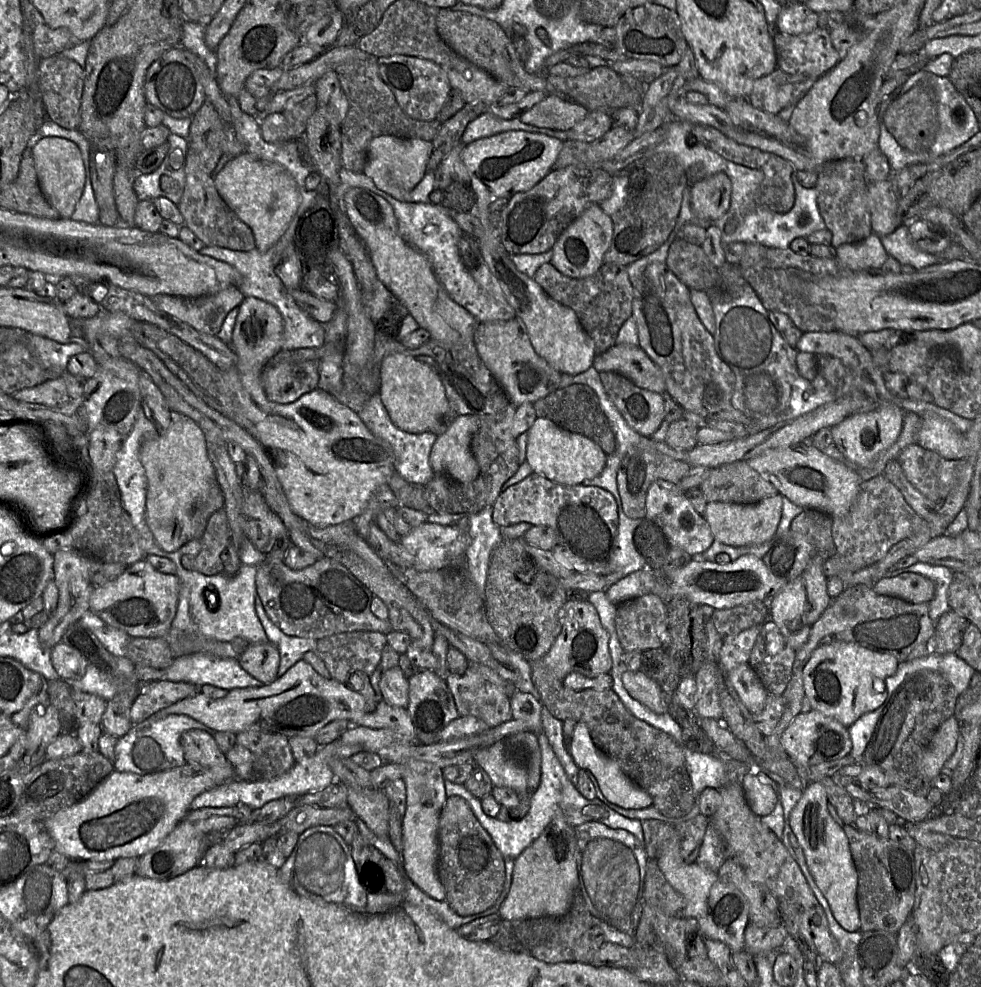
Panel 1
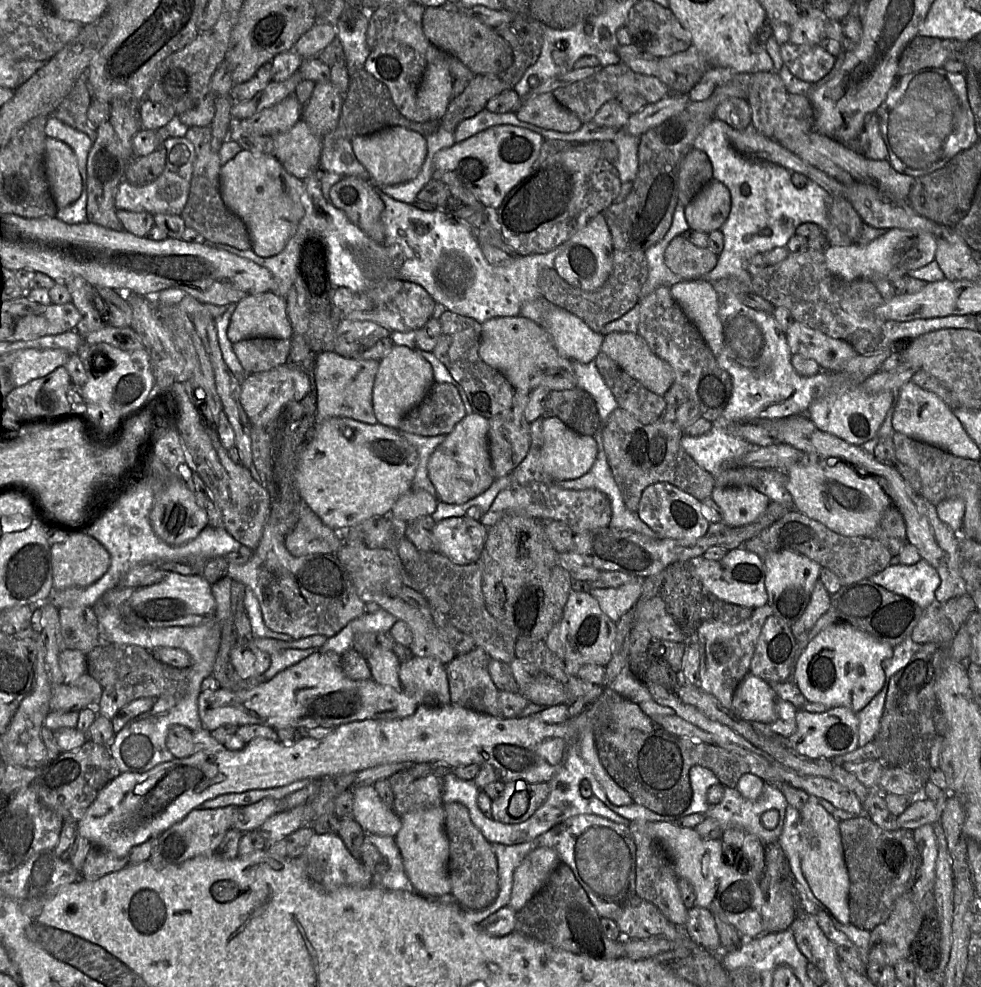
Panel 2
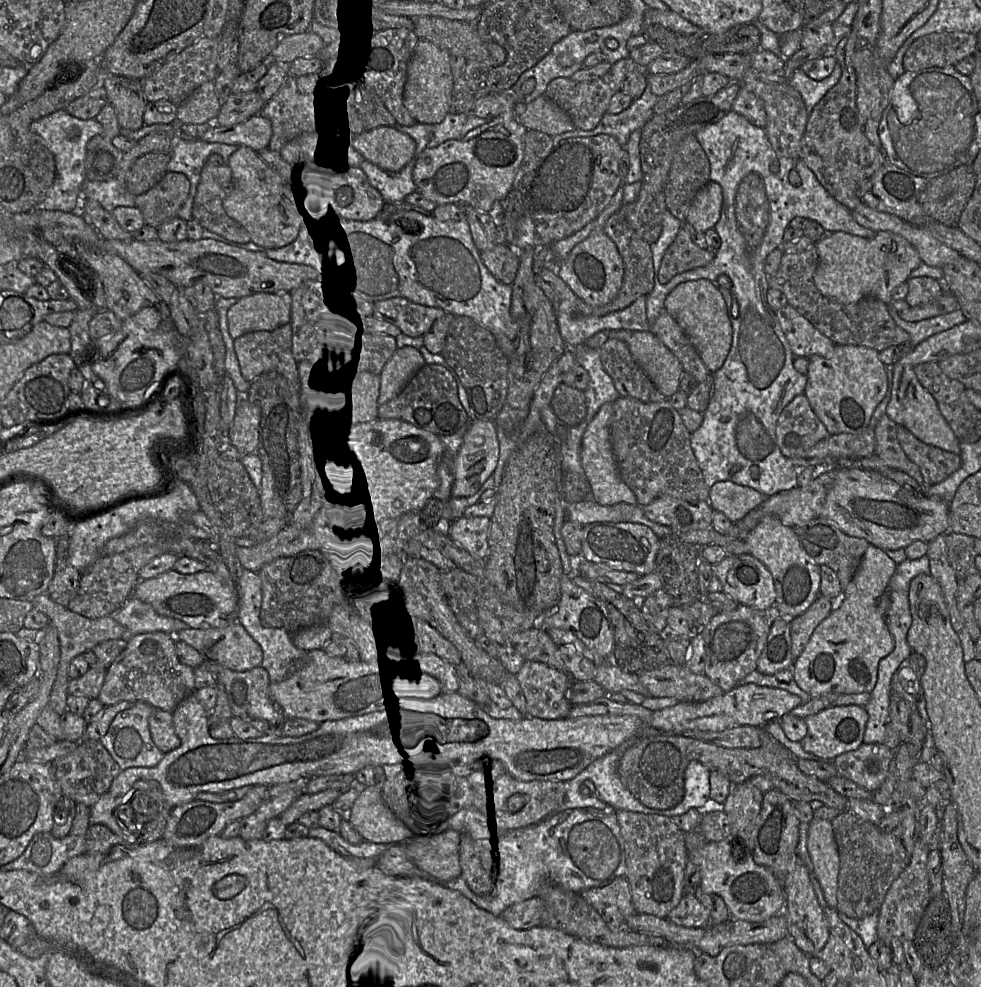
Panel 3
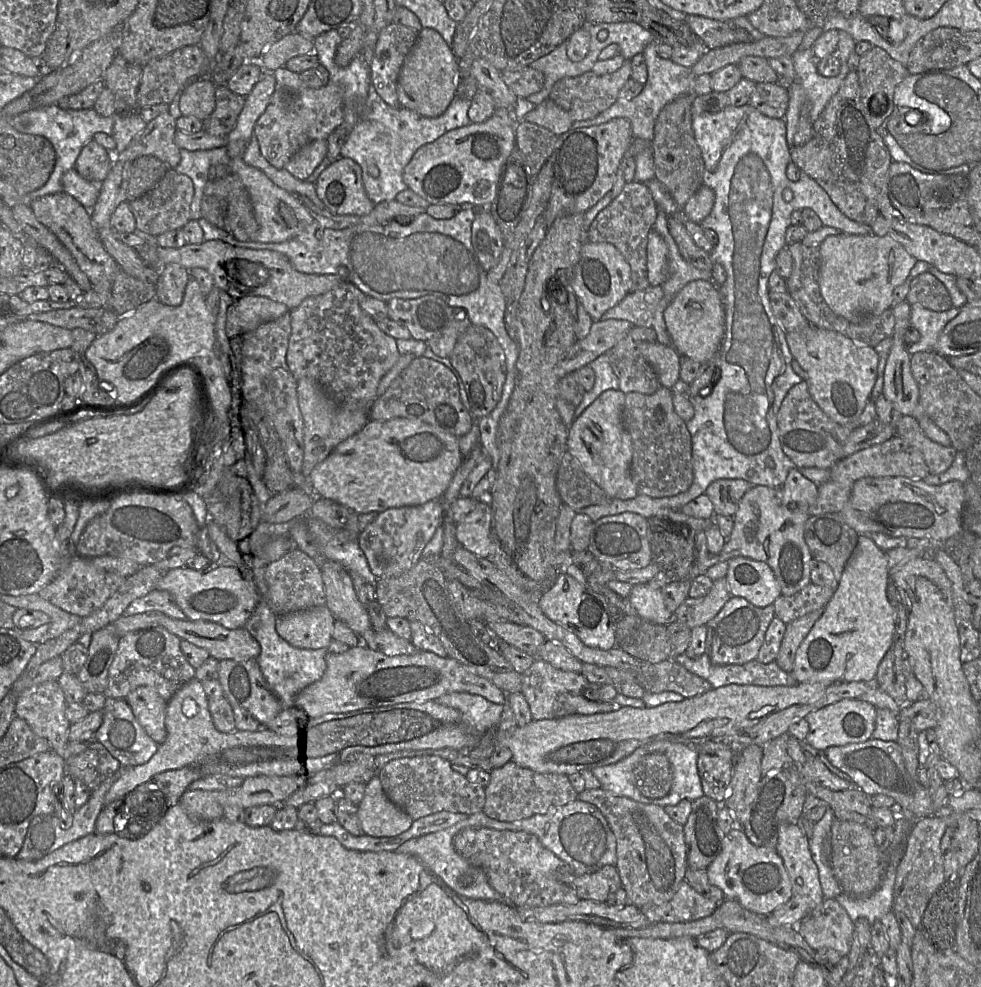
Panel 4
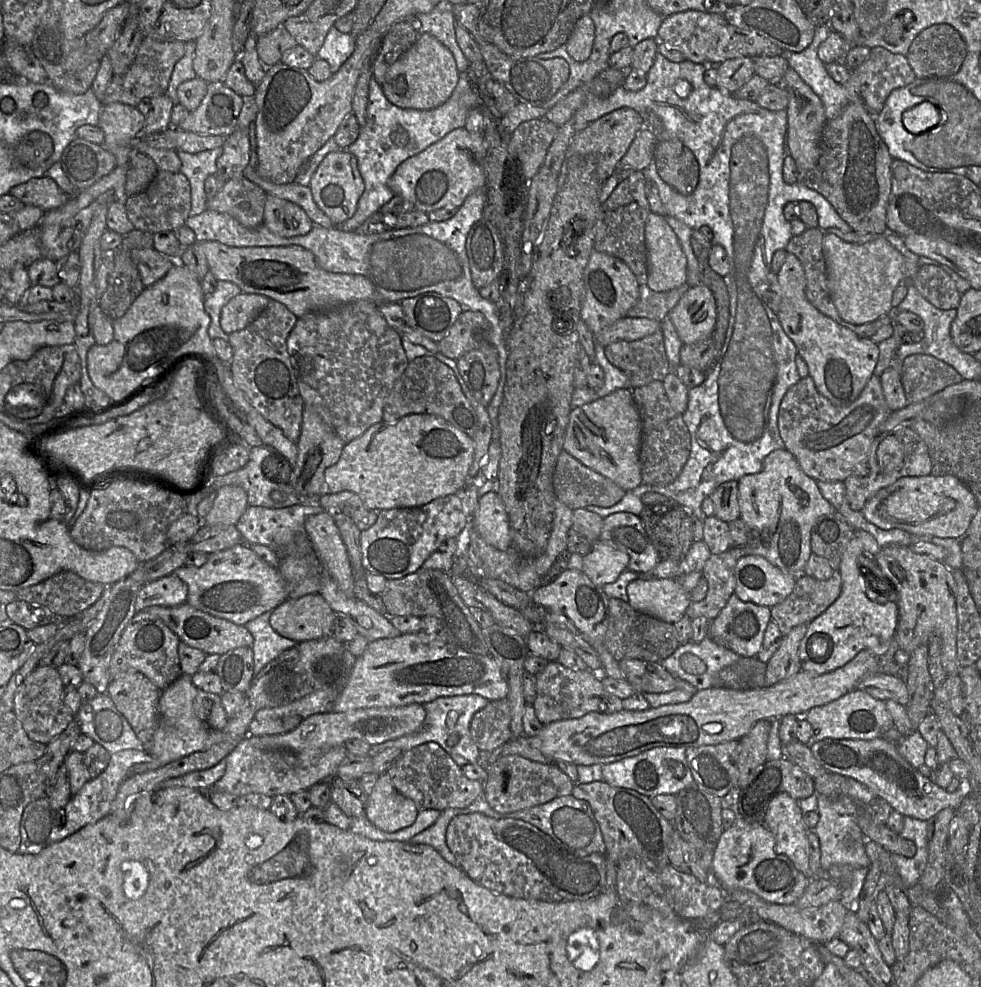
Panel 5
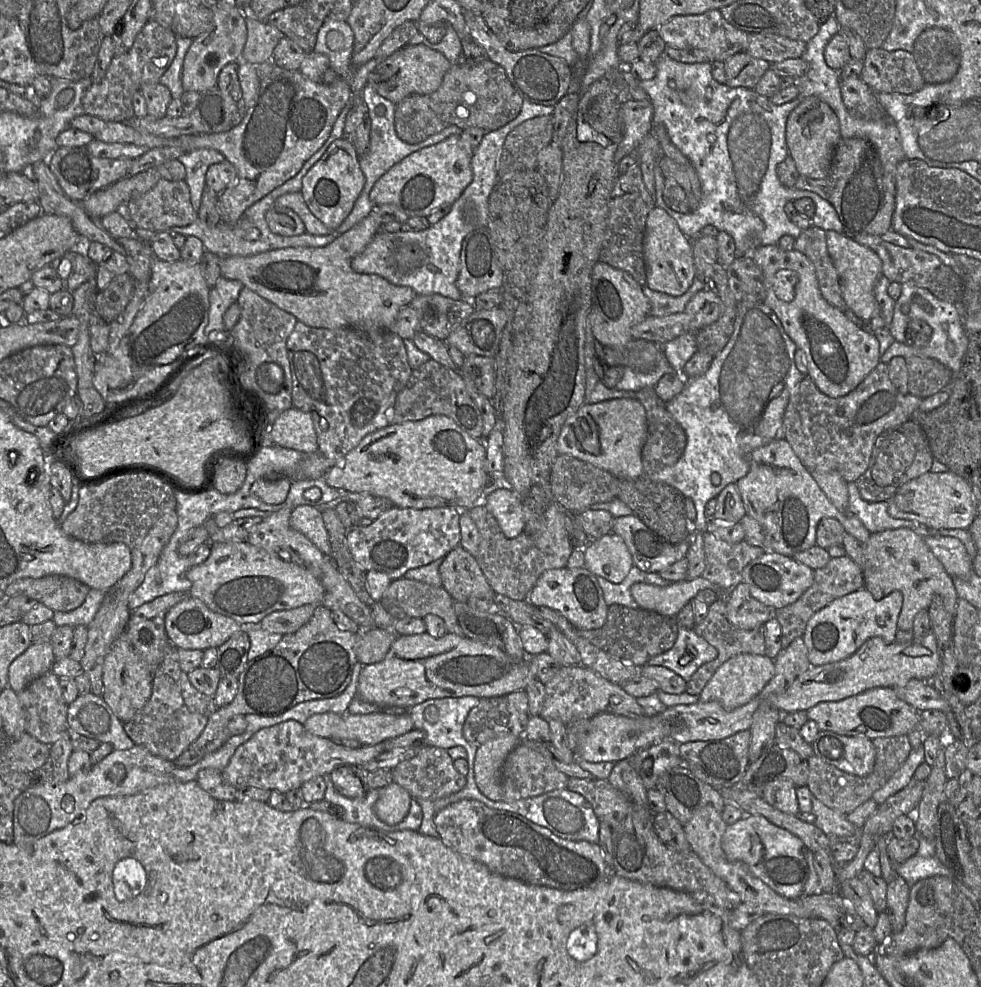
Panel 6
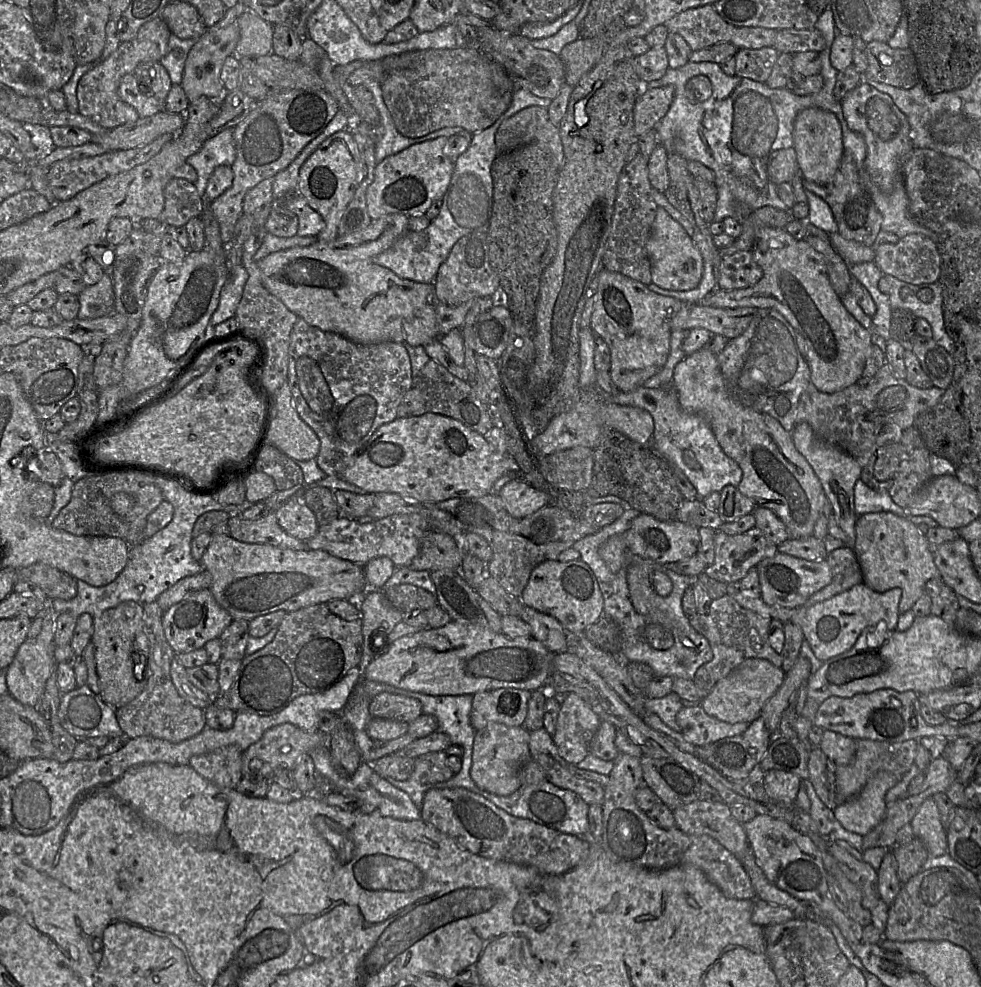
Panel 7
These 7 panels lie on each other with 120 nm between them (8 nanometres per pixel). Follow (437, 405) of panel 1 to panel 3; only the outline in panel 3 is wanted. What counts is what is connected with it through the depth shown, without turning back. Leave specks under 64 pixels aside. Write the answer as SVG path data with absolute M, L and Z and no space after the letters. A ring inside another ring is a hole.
M397 348L380 374L378 407L395 398L425 364L424 358L416 348Z

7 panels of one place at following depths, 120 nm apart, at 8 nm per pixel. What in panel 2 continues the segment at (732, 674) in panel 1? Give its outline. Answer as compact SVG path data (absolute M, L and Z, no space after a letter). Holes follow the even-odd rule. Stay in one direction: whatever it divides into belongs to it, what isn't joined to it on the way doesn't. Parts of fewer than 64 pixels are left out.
M750 672L735 689L731 710L743 720L771 724L778 718L777 699L773 687Z

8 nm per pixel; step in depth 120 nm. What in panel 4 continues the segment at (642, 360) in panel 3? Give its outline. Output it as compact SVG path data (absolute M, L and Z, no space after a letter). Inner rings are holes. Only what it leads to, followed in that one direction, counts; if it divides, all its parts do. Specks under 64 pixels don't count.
M656 342L642 343L639 348L643 357L652 366L661 386L670 390L680 379L680 354L673 345Z

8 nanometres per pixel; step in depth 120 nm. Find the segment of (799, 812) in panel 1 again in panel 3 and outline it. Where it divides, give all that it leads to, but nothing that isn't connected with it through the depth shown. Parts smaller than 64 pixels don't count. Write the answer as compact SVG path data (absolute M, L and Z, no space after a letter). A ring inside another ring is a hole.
M812 819L808 825L807 850L826 903L836 909L840 862L831 821Z

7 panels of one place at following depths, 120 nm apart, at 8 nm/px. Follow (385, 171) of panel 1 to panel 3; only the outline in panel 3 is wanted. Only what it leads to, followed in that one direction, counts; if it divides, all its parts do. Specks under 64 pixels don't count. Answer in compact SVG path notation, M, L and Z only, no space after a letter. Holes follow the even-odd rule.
M377 126L357 131L355 144L364 159L389 172L400 171L415 154L415 141L391 126Z

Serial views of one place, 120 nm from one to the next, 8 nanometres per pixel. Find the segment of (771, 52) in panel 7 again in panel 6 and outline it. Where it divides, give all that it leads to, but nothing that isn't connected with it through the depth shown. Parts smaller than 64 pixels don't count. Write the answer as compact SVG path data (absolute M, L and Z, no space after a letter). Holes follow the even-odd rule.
M742 52L725 61L726 85L732 88L754 89L761 77L771 68L771 63Z

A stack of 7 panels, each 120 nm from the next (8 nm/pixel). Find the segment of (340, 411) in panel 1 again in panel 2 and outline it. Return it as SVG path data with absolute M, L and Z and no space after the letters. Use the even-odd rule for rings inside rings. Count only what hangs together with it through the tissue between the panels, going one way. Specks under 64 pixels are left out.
M270 291L241 299L232 313L227 336L233 344L250 338L291 340L286 298ZM330 417L315 423L301 449L296 466L296 483L302 500L324 525L332 530L345 530L371 517L391 514L397 499L413 489L412 481L418 463L417 449L398 429L378 423L366 424L351 418Z

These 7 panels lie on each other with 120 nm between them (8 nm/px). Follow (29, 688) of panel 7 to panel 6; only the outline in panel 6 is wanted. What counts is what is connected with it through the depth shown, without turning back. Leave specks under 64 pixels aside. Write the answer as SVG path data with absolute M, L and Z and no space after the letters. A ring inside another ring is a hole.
M51 642L32 643L13 660L8 670L8 687L21 692L28 684L52 671L55 662Z

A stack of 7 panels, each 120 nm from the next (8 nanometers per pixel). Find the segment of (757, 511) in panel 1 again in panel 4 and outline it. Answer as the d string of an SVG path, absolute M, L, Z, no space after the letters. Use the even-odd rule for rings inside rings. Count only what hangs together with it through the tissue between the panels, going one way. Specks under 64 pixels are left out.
M718 479L706 489L716 515L733 517L743 495L753 485L744 479Z

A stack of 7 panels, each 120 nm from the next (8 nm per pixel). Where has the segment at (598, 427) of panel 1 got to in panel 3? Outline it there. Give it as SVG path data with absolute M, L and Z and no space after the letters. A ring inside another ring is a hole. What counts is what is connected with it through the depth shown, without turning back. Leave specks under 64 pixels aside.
M560 383L550 402L556 417L567 427L576 426L587 413L586 398L582 390Z

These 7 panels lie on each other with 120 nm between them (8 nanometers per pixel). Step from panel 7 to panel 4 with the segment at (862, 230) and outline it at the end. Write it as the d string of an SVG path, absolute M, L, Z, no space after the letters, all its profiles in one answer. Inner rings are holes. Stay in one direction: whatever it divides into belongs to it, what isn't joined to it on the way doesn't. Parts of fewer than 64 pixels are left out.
M852 69L847 74L837 93L830 99L812 126L813 137L811 140L803 146L791 148L791 161L827 192L833 203L845 216L858 223L871 225L880 214L878 197L892 159L881 136L865 115L856 69Z

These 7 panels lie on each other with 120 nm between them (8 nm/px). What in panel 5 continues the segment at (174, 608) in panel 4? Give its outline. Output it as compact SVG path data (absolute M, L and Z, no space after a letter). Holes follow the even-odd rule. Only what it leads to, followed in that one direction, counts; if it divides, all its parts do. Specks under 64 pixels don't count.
M175 574L147 582L139 591L135 601L135 611L147 607L174 607L187 601L188 587Z

